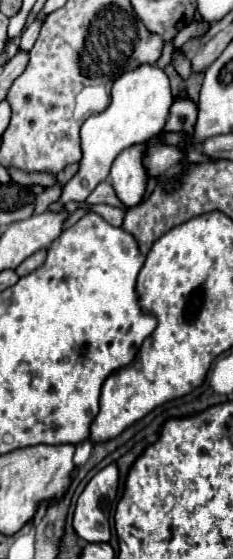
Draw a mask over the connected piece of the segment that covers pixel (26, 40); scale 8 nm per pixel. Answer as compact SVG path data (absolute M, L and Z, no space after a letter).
M34 20L34 22L22 32L18 50L22 50L22 52L30 52L30 50L32 50L32 46L34 46L34 42L36 42L36 38L38 38L38 32L40 32L40 24L42 24L40 20Z

